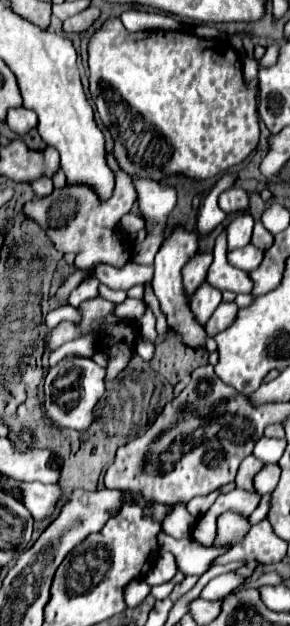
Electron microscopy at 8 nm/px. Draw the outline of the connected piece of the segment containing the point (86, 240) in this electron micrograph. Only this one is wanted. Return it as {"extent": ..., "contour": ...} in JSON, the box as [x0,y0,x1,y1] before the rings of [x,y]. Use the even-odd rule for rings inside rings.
{"extent":[24,172,136,268],"contour":[[[116,172],[116,188],[110,200],[100,202],[96,194],[88,186],[66,186],[62,190],[54,190],[52,196],[44,200],[32,200],[24,206],[24,214],[36,220],[42,228],[46,228],[50,240],[56,244],[56,250],[62,254],[76,254],[76,268],[90,268],[96,262],[106,262],[112,266],[124,266],[132,256],[132,246],[128,242],[120,242],[112,236],[120,216],[128,214],[132,204],[136,202],[136,190],[132,180],[124,172]],[[54,208],[54,220],[50,210]]]}

